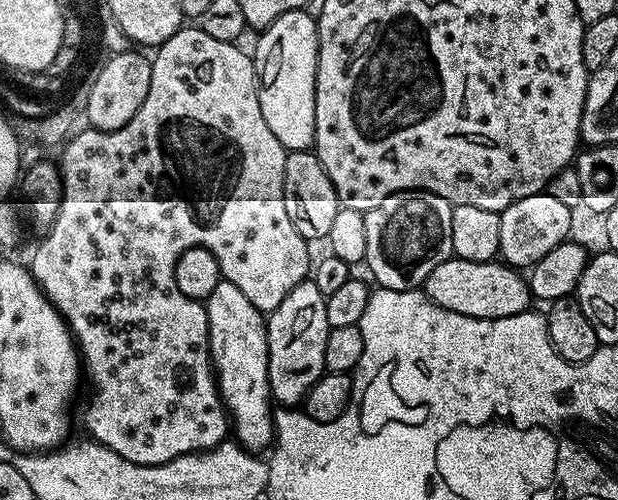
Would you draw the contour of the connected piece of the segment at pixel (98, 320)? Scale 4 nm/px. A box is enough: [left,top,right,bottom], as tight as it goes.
[30,27,310,465]

